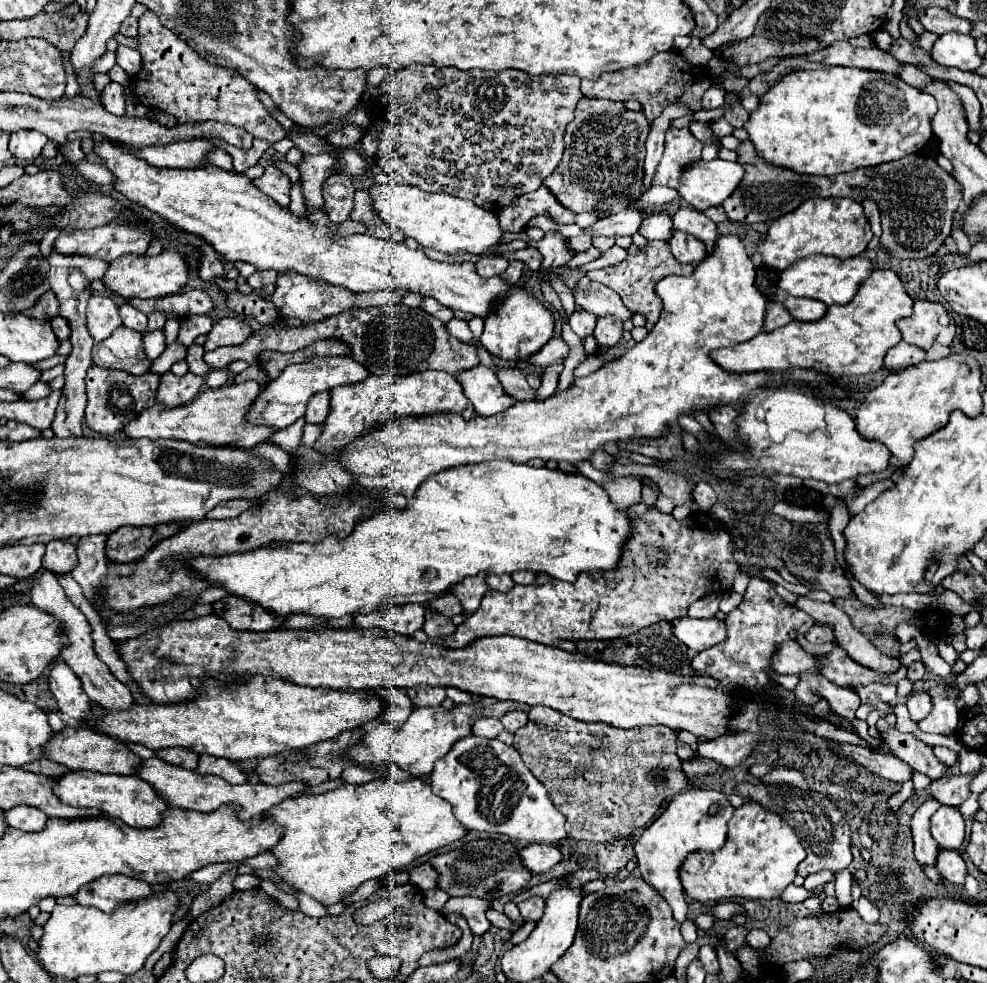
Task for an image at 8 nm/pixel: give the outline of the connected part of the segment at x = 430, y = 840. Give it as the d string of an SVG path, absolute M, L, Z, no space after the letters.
M374 779L364 785L344 783L338 789L326 791L322 795L298 795L284 799L280 805L274 805L266 813L266 817L272 817L286 829L280 843L272 849L272 853L280 861L276 873L292 889L304 891L324 905L340 903L340 899L350 895L360 883L401 871L414 859L448 847L468 833L468 829L462 827L454 817L452 805L448 801L442 801L440 797L434 797L430 785L426 785L422 779Z

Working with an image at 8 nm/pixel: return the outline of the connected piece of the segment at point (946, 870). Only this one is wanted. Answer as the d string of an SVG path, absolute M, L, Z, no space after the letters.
M940 849L936 855L936 869L942 879L956 885L964 885L964 877L968 869L966 869L966 861L956 851Z

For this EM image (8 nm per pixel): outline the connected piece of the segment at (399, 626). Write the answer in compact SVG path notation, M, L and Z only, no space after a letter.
M402 605L378 609L370 615L354 615L354 627L382 627L396 631L400 635L414 635L424 625L424 607L422 605Z

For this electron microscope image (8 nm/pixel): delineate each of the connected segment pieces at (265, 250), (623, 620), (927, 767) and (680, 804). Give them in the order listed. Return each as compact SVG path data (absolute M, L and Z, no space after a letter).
M92 135L94 139L94 153L102 159L104 167L112 171L114 175L114 189L122 193L132 203L138 203L166 221L174 223L178 229L184 229L188 233L200 235L206 239L226 261L246 261L256 265L258 269L274 269L274 271L296 271L300 275L322 279L326 283L346 287L354 293L366 293L366 291L396 291L406 289L410 293L418 293L422 297L432 297L444 307L452 311L472 313L476 317L486 317L496 301L504 297L504 293L510 291L510 285L506 285L498 277L482 279L474 273L474 263L440 263L426 257L424 251L412 251L404 243L394 243L386 239L376 239L370 235L350 235L344 239L332 239L330 231L326 227L316 227L306 217L296 217L290 213L290 209L274 205L270 197L266 197L260 189L252 185L252 181L244 175L208 165L208 167L194 167L194 169L168 169L168 167L154 167L148 161L126 153L124 143L112 141L104 135Z
M648 509L644 515L630 513L630 537L626 545L622 547L620 563L616 569L610 571L588 571L578 577L576 583L558 581L546 573L538 573L532 585L516 585L510 593L494 593L488 591L482 597L482 605L476 613L468 615L462 625L458 625L456 633L442 639L448 647L464 647L474 643L480 637L490 635L516 635L524 637L542 645L554 645L562 639L568 641L580 641L580 639L624 639L636 633L642 627L660 623L660 621L672 621L686 617L686 609L706 595L714 592L728 591L732 587L734 577L738 575L740 567L732 555L734 543L732 535L722 527L718 519L714 519L710 513L694 511L696 515L690 515L684 521L676 521L672 515L666 513L654 513L648 515Z
M884 717L878 721L878 733L882 735L882 741L886 743L888 751L892 755L896 755L898 759L906 761L914 771L924 773L930 779L940 779L948 773L948 765L944 765L942 761L936 759L932 747L928 747L926 743L914 739L912 735L904 735L900 731L894 729L894 725L886 723Z
M692 789L676 795L666 811L644 829L640 839L634 843L638 871L646 883L650 883L672 907L674 919L678 923L686 921L686 901L678 877L678 869L684 863L686 855L702 849L702 851L716 851L726 841L726 825L734 813L734 807L728 803L726 795L720 791L706 791L706 789Z

